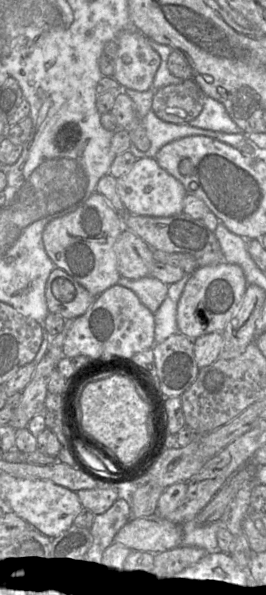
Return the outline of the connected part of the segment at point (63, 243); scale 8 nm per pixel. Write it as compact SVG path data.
M94 192L75 211L56 218L46 225L43 231L44 248L55 268L64 270L91 295L98 297L105 290L116 285L121 277L117 269L115 243L124 229L121 215L101 194Z

